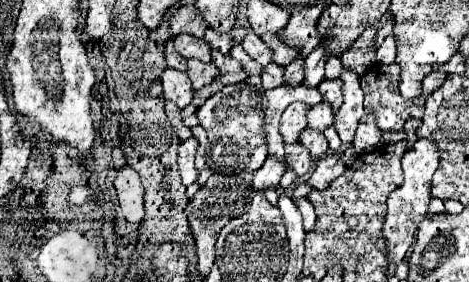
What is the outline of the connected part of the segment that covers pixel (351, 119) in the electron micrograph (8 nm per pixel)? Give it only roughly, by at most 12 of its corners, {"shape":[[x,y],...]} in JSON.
{"shape":[[344,67],[344,103],[334,117],[340,141],[354,139],[364,93],[356,71]]}

